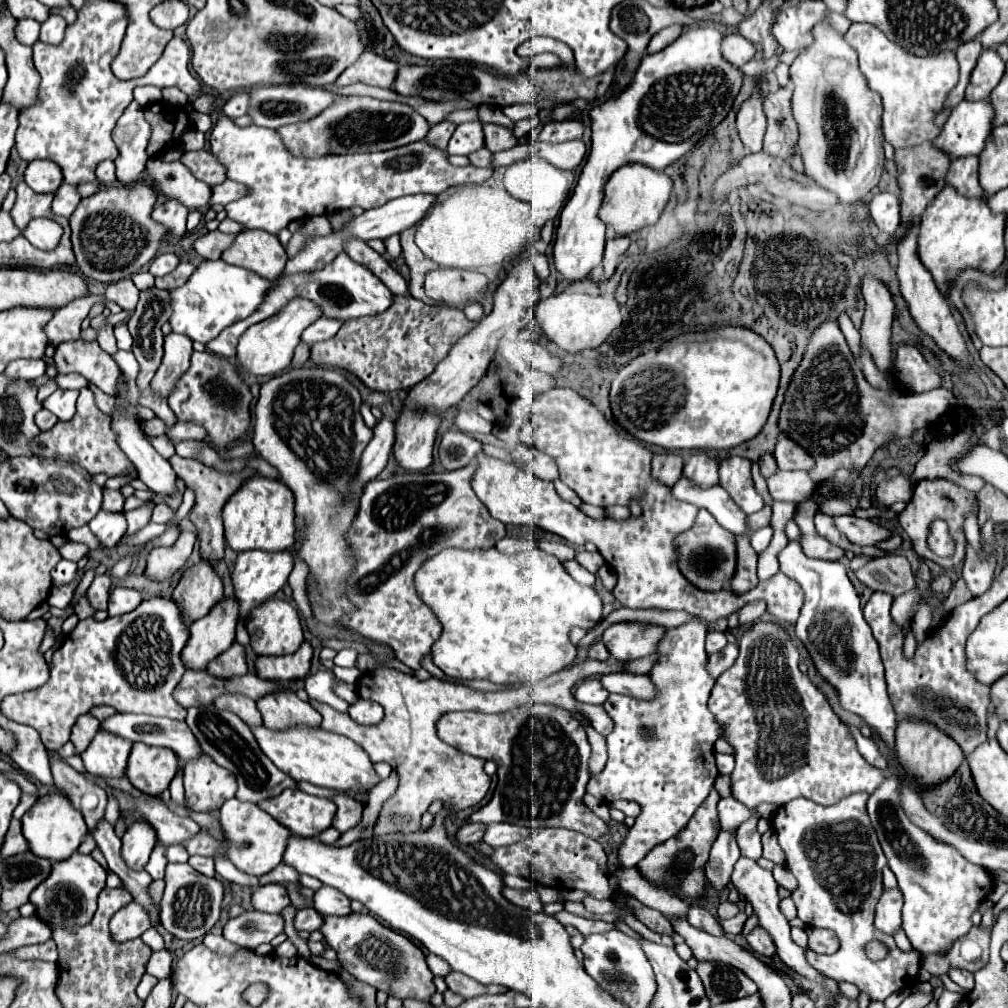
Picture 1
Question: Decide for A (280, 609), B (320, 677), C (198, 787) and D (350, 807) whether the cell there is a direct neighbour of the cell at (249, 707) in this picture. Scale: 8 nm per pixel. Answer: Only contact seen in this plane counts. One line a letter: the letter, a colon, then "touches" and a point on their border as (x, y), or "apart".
A: apart
B: apart
C: apart
D: apart

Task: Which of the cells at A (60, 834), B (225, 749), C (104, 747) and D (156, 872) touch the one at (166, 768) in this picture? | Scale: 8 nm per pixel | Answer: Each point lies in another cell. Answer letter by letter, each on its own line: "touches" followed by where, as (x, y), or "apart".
A: apart
B: apart
C: touches (128, 760)
D: apart

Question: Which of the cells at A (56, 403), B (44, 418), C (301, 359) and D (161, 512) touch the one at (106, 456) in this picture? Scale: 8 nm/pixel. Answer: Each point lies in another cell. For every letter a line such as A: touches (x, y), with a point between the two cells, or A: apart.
A: touches (74, 412)
B: touches (51, 427)
C: apart
D: apart

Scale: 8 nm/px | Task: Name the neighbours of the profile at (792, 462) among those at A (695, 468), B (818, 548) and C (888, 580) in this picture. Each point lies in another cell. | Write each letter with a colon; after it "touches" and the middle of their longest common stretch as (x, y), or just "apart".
A: apart
B: apart
C: apart

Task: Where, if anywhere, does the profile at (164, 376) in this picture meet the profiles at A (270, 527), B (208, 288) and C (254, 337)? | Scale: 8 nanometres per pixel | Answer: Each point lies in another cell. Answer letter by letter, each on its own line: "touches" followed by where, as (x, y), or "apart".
A: apart
B: touches (184, 335)
C: apart

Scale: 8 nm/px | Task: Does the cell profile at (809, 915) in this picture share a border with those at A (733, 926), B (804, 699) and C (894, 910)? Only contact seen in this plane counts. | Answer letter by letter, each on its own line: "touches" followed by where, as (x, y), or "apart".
A: apart
B: touches (822, 804)
C: touches (873, 918)

